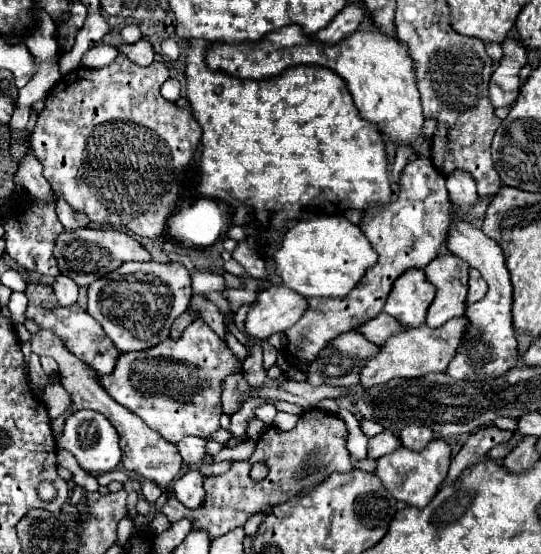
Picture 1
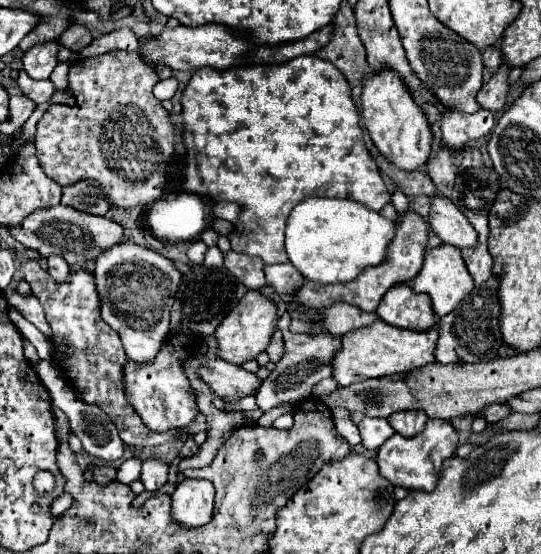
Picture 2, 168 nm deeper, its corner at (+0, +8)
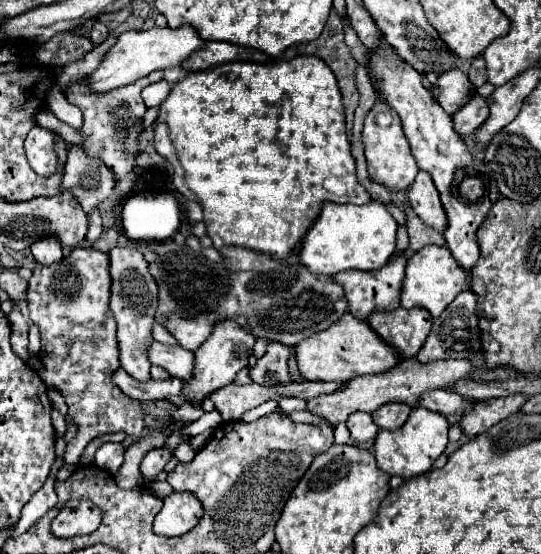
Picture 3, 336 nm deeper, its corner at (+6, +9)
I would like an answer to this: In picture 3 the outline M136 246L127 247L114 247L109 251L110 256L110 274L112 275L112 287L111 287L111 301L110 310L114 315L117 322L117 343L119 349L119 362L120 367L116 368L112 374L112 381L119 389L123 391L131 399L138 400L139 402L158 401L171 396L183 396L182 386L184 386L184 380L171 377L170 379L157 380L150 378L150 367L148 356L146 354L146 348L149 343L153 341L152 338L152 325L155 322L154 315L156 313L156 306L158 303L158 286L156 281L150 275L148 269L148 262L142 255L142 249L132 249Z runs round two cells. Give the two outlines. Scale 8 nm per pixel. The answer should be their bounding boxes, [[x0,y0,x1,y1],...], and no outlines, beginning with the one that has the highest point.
[[109,246,158,382],[112,367,184,402]]

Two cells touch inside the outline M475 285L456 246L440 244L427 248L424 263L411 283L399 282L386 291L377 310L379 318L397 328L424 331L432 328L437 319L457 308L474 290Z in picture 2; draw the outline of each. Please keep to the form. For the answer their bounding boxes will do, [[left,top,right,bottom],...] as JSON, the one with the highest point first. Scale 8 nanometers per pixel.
[[411,243,475,319],[375,282,437,331]]

